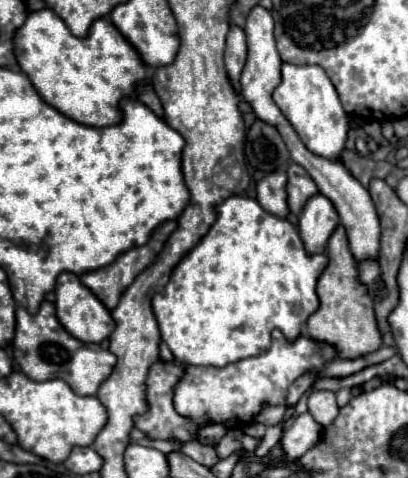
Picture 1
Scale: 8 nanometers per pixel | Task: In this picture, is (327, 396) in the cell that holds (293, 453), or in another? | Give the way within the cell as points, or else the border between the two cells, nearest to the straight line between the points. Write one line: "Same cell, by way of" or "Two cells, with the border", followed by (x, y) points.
Two cells, with the border (309, 412), (310, 415), (312, 415), (312, 417), (314, 417), (314, 419), (318, 423), (320, 423), (322, 427), (325, 428)

